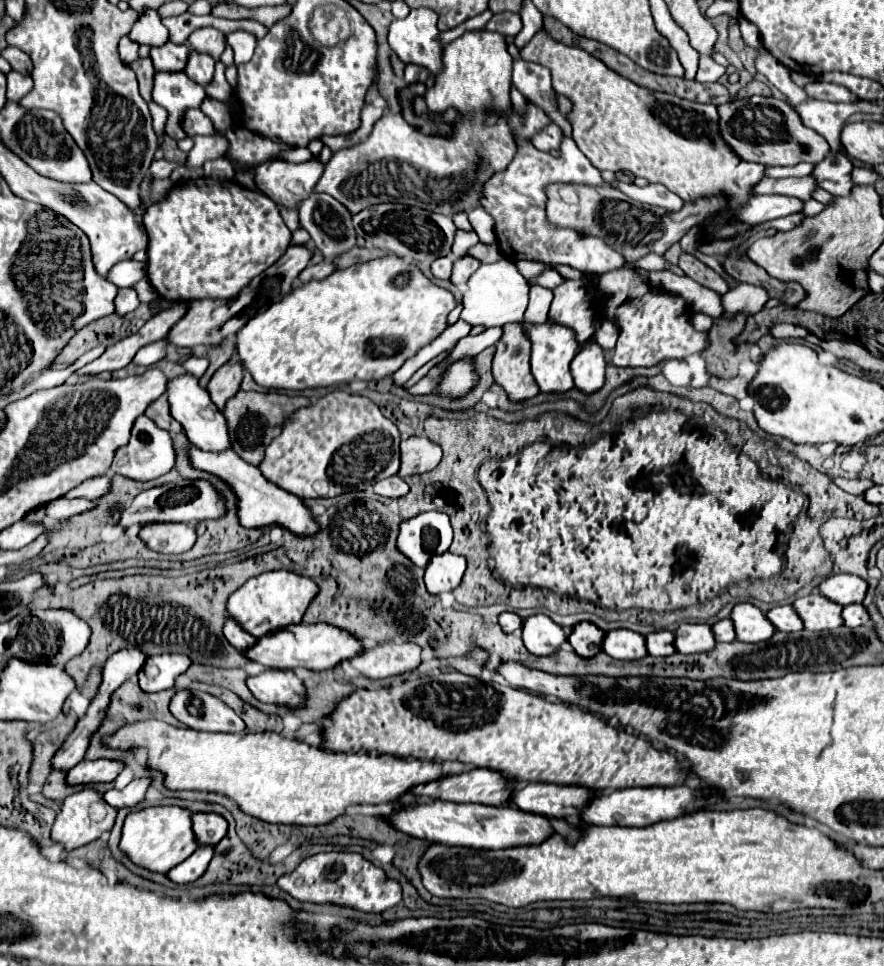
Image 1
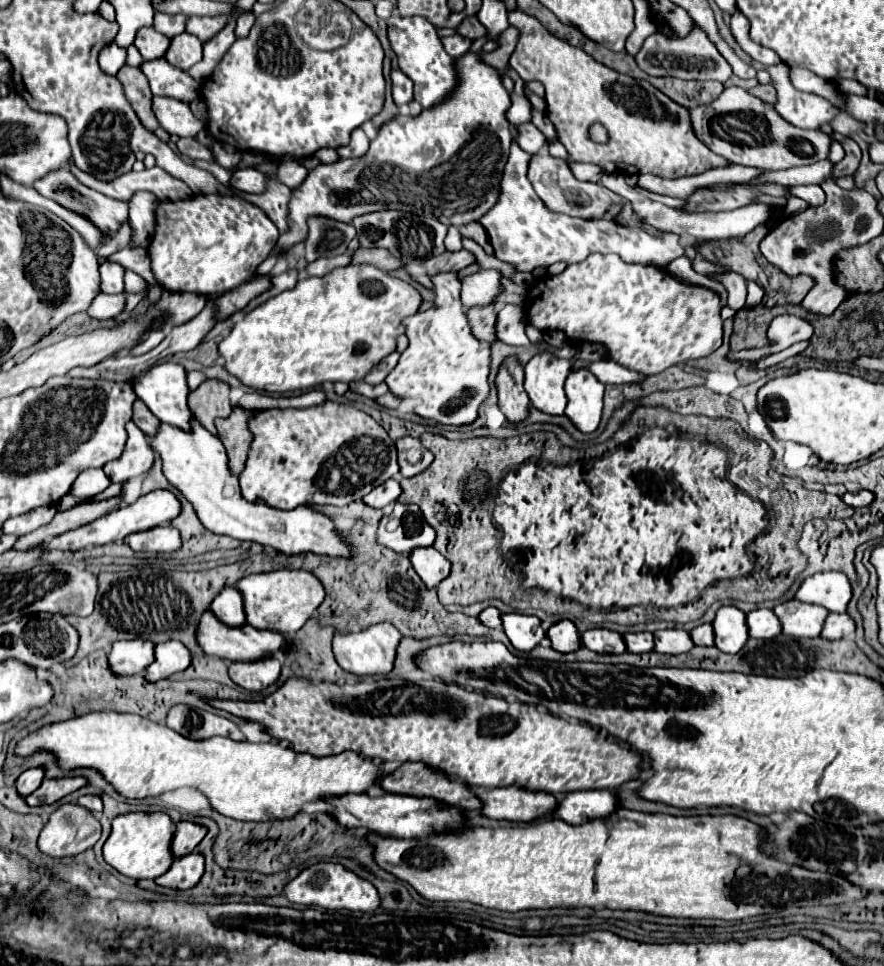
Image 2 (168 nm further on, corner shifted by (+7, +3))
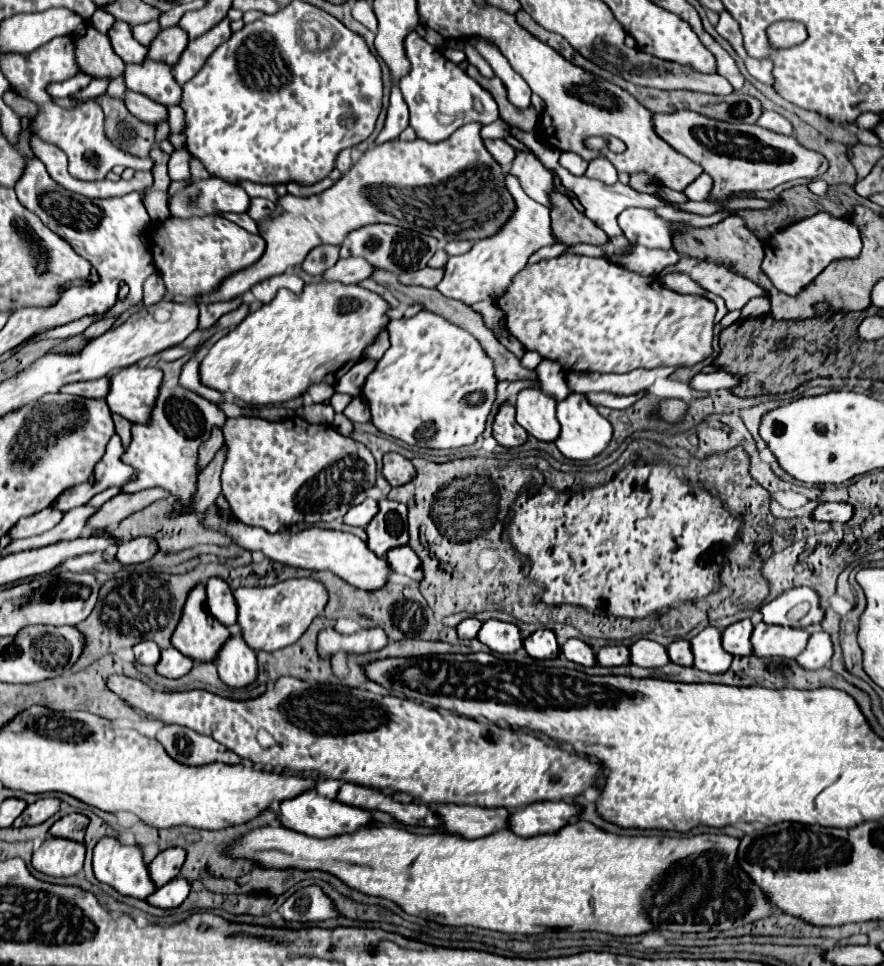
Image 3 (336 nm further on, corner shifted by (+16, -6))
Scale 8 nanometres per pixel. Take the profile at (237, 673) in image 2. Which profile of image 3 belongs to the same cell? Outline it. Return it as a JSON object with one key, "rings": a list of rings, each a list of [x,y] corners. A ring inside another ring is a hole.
{"rings":[[[232,632],[216,656],[218,676],[234,688],[248,686],[256,680],[256,652],[242,640],[242,632]]]}

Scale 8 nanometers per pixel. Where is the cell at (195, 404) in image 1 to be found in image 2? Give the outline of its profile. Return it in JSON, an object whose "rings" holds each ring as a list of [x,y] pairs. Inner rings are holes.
{"rings":[[[169,361],[169,363],[161,363],[161,365],[151,367],[141,379],[133,381],[133,389],[135,389],[137,397],[153,411],[153,415],[161,423],[169,423],[173,427],[181,427],[181,431],[189,431],[191,421],[193,421],[193,413],[187,403],[187,397],[189,397],[187,371],[179,363]]]}

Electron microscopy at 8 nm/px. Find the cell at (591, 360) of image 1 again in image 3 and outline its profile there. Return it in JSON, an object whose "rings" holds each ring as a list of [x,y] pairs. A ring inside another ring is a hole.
{"rings":[[[570,394],[566,400],[558,402],[556,418],[562,426],[562,432],[554,444],[560,450],[560,454],[568,460],[592,460],[594,456],[602,454],[612,440],[612,424],[604,416],[600,416],[598,410],[592,404],[588,404],[588,400],[582,394]]]}

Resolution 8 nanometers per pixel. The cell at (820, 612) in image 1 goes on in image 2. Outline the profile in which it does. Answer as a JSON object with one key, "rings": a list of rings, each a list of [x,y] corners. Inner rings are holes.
{"rings":[[[797,599],[779,603],[773,607],[773,611],[781,619],[783,633],[793,637],[817,637],[829,615],[829,611],[825,611],[823,607],[801,603]]]}

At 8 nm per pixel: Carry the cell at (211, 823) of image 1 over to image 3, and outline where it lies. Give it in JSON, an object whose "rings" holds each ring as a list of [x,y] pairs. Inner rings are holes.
{"rings":[[[168,848],[168,850],[160,852],[152,860],[152,864],[148,864],[148,872],[150,872],[150,878],[156,888],[168,884],[168,880],[174,880],[180,874],[184,856],[186,856],[186,852],[182,848]]]}

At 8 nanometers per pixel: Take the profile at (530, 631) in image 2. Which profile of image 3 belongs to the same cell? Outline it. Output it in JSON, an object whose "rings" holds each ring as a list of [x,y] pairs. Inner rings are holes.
{"rings":[[[486,620],[476,636],[482,644],[498,654],[512,654],[522,648],[522,638],[518,626],[500,620]]]}

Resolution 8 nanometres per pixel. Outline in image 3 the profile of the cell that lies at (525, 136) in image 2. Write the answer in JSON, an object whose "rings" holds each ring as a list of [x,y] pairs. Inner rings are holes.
{"rings":[[[484,140],[484,148],[488,148],[492,158],[502,164],[502,168],[508,168],[514,160],[514,148],[508,146],[504,140]]]}

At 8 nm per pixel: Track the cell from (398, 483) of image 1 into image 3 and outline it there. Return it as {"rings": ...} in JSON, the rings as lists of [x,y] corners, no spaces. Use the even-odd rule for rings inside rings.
{"rings":[[[368,498],[368,500],[364,500],[362,504],[354,506],[354,508],[344,516],[344,524],[366,528],[366,526],[368,526],[368,520],[372,520],[372,516],[376,514],[376,510],[378,510],[376,500]]]}

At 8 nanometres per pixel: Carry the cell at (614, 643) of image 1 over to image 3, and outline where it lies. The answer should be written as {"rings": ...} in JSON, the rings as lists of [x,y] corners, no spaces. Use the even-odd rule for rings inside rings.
{"rings":[[[566,640],[560,646],[560,652],[576,664],[582,664],[582,666],[594,666],[596,664],[596,656],[594,656],[592,648],[582,640]]]}

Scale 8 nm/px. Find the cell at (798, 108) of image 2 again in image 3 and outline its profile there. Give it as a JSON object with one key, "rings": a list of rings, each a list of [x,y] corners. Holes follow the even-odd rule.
{"rings":[[[762,112],[762,116],[758,118],[756,124],[766,130],[778,132],[778,134],[786,134],[786,136],[792,134],[792,124],[778,112]]]}

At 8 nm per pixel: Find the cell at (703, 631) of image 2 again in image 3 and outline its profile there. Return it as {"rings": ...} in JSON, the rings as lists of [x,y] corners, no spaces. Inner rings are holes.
{"rings":[[[676,640],[676,642],[668,644],[666,652],[670,656],[670,662],[680,664],[680,666],[690,666],[694,660],[692,652],[690,652],[690,644],[686,640]]]}

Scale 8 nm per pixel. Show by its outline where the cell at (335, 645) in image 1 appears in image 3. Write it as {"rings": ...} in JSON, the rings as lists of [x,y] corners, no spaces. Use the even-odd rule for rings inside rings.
{"rings":[[[196,584],[184,602],[182,616],[172,634],[172,646],[198,662],[212,662],[230,636],[230,630],[210,616],[206,608],[206,588]]]}

